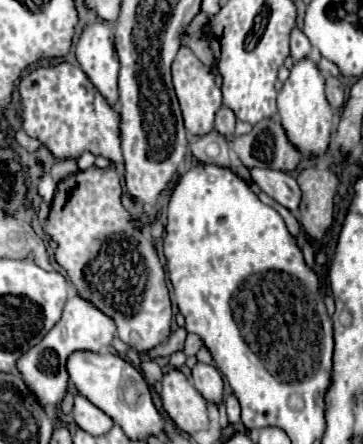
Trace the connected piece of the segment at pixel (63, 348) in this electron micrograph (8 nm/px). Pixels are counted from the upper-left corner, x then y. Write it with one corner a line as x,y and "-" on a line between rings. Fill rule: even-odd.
71,294
71,298
67,300
67,304
63,308
61,320
35,348
31,348
27,354
23,354
17,360
17,368
23,376
23,380
27,382
27,386
31,388
31,392
35,392
37,400
45,408
53,408
61,402
61,398
65,396
65,392
69,388
67,370
65,370
67,356
75,350
101,352
111,344
113,336
115,336
115,322
109,316
105,316
103,312
99,312
93,304
87,304
87,300

